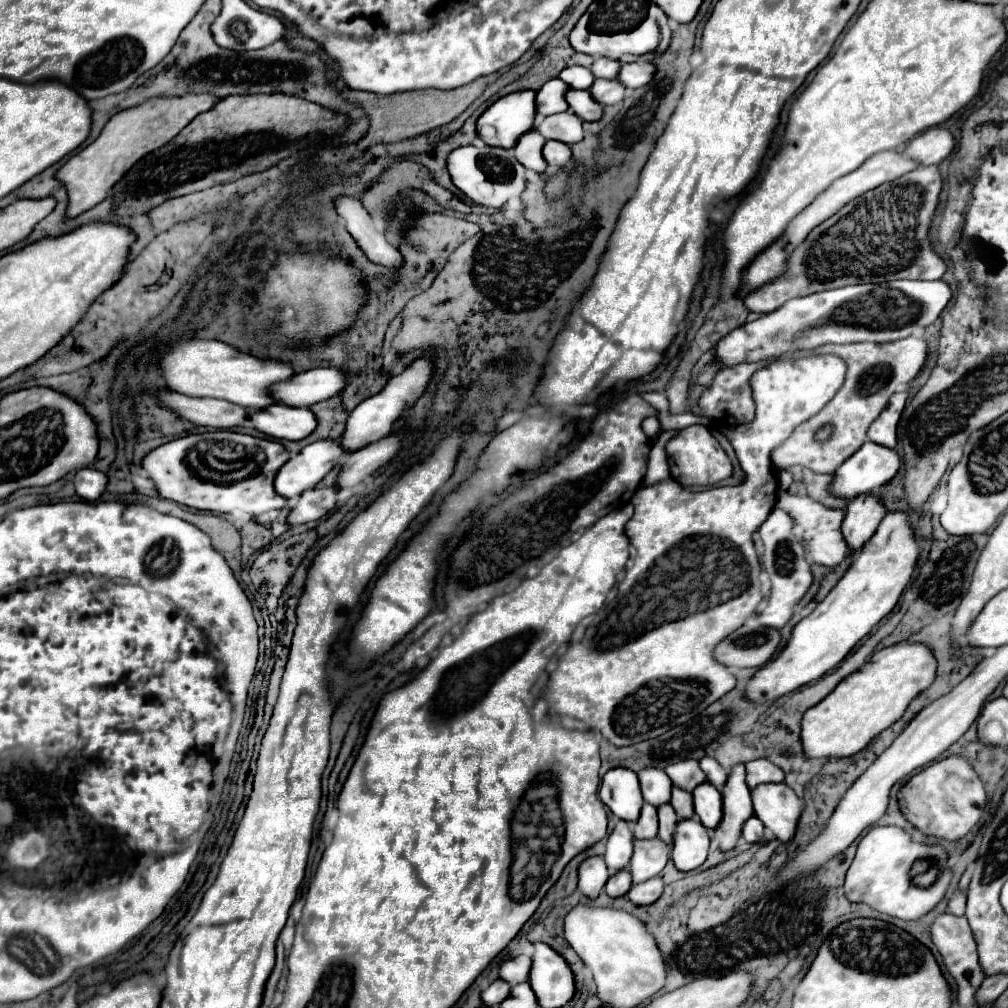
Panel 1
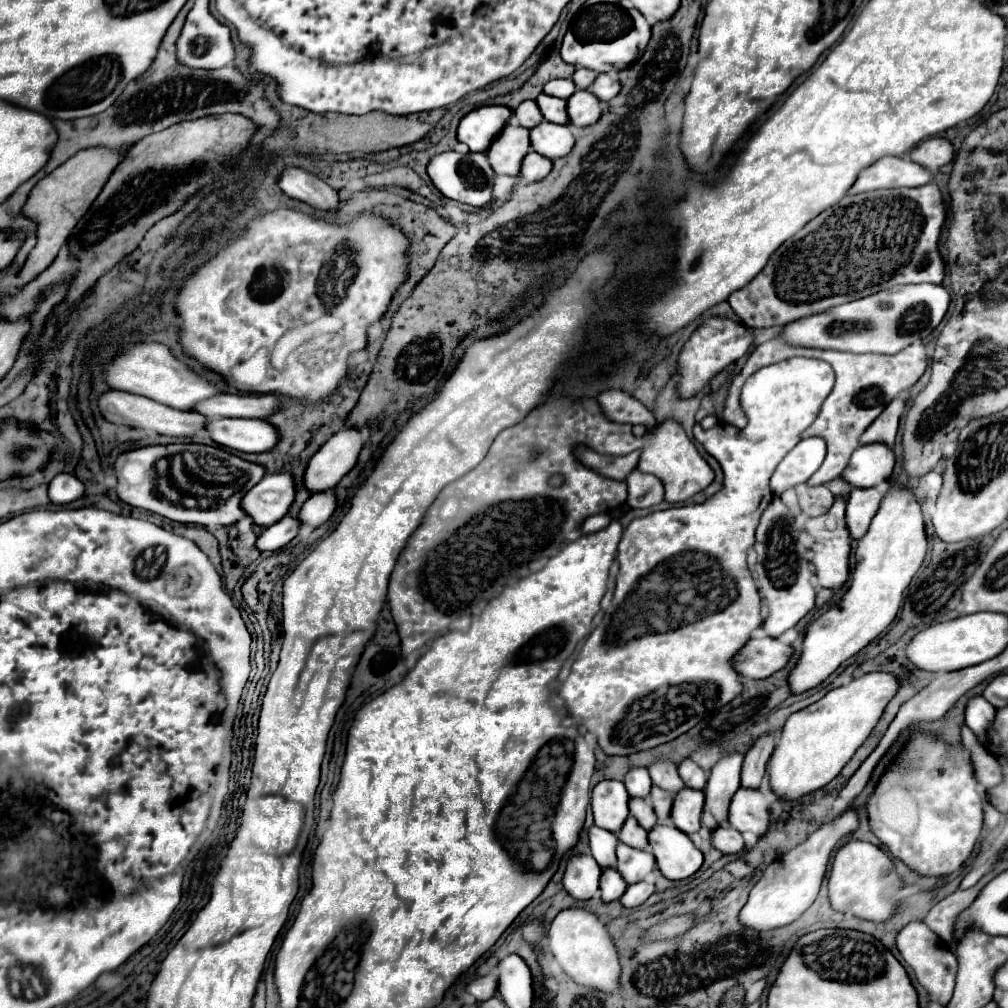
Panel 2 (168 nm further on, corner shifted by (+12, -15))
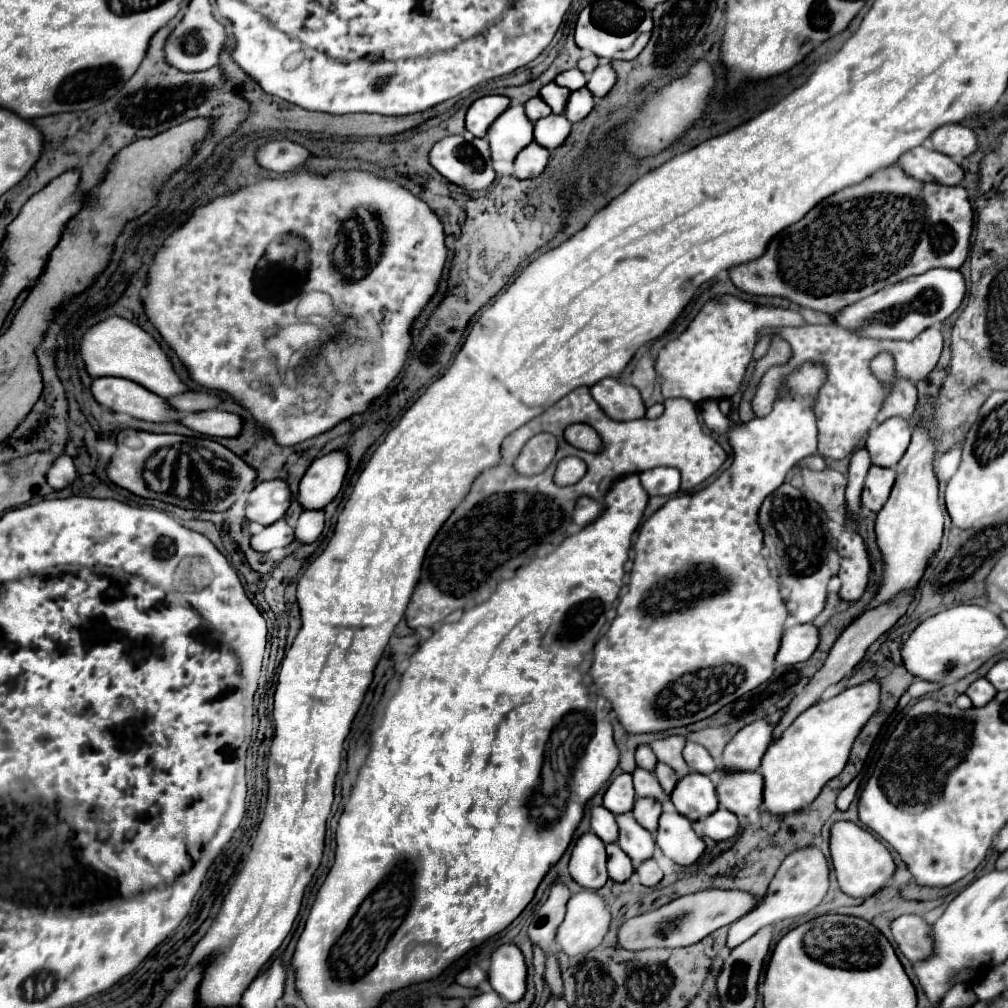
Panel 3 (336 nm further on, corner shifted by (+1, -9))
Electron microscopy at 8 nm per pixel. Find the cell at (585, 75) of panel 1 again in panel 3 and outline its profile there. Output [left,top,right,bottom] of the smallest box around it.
[555,69,587,91]

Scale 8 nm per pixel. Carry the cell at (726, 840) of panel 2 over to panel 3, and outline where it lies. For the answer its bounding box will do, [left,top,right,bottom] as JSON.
[701,805,739,841]

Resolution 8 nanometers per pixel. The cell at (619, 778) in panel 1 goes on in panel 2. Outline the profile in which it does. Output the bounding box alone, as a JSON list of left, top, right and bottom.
[592,781,628,833]

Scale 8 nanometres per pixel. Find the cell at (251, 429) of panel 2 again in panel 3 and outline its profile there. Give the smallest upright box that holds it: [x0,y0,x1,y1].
[179,411,241,437]

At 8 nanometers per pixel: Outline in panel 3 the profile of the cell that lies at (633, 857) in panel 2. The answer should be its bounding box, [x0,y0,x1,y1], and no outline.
[615,813,655,867]

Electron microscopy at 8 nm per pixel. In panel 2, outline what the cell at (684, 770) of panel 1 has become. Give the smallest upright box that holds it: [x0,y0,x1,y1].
[648,761,684,795]

